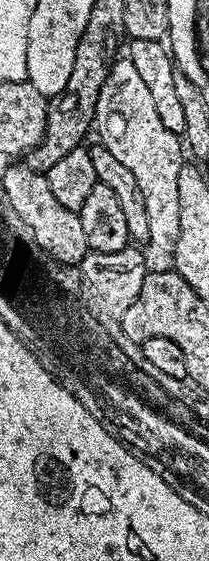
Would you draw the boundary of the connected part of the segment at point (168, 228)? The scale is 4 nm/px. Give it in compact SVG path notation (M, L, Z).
M127 56L114 61L109 67L109 72L103 80L103 88L95 104L95 134L98 134L100 145L116 156L124 166L135 176L139 189L143 192L144 203L147 208L148 231L150 240L148 245L157 250L172 251L175 240L179 240L179 168L183 164L182 139L175 132L167 132L163 120L159 120L159 111L155 108L155 100L147 84L139 77L135 64Z

